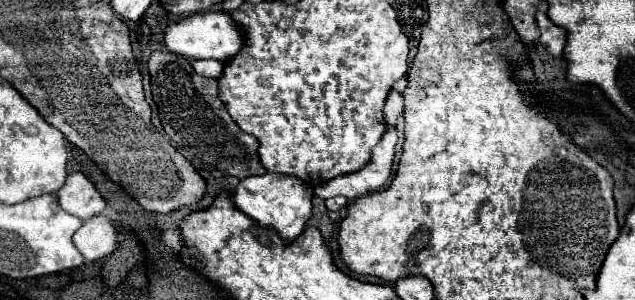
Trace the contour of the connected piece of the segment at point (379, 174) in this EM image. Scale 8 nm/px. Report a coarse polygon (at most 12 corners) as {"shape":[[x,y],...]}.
{"shape":[[387,127],[371,165],[315,187],[329,199],[359,199],[379,191],[391,175],[397,129]]}

